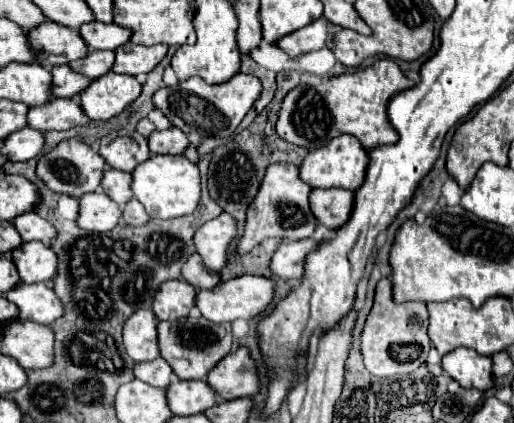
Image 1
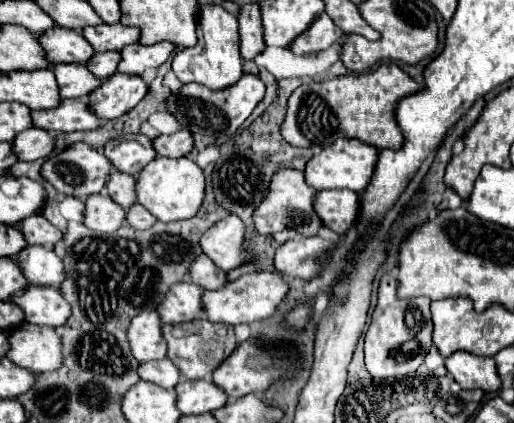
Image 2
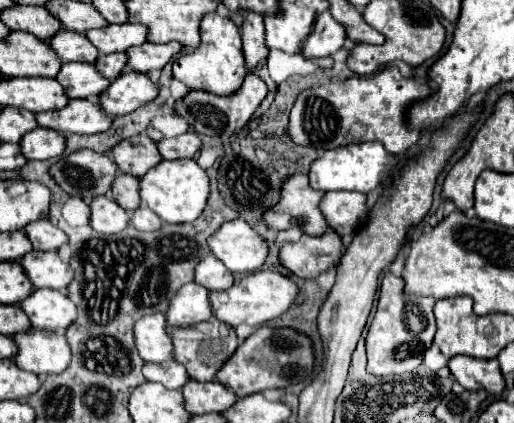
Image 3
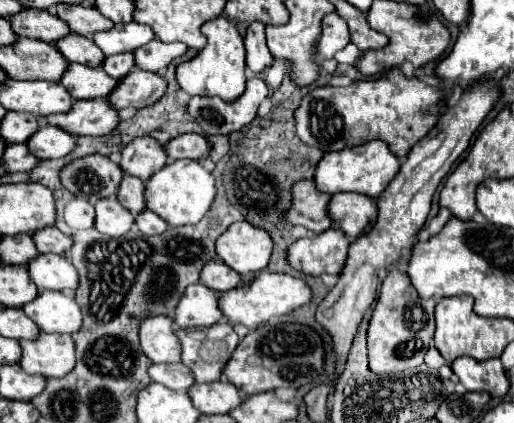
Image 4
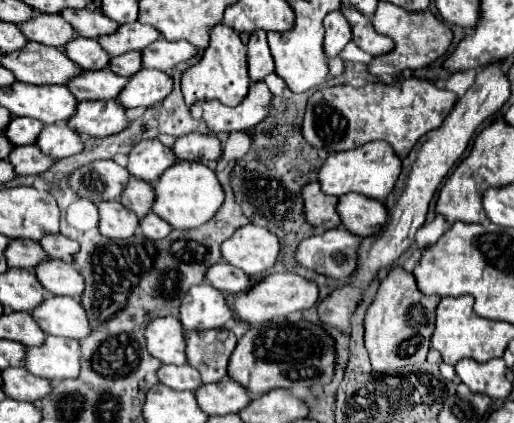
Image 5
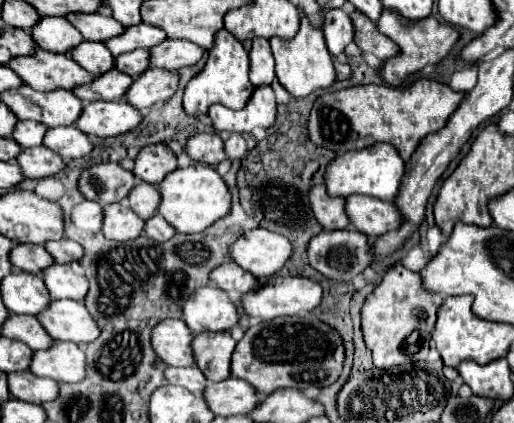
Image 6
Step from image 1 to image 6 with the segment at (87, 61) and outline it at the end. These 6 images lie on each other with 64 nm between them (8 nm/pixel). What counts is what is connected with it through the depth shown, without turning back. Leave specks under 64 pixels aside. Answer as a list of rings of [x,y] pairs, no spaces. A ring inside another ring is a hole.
[[[134,50],[116,58],[116,68],[138,78],[150,66],[150,50]]]

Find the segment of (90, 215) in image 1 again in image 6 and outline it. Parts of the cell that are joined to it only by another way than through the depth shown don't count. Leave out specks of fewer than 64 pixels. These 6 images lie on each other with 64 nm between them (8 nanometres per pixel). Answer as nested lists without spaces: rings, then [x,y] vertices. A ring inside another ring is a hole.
[[[126,202],[104,206],[104,226],[102,232],[106,238],[116,242],[136,240],[144,230],[144,220],[138,218]]]

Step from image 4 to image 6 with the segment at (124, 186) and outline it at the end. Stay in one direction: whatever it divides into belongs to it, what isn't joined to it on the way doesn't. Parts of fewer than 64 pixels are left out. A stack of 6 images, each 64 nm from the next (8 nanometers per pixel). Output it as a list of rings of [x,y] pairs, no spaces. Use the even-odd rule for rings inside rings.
[[[140,182],[128,196],[130,208],[142,218],[148,220],[156,214],[156,204],[160,204],[160,190],[152,184]]]

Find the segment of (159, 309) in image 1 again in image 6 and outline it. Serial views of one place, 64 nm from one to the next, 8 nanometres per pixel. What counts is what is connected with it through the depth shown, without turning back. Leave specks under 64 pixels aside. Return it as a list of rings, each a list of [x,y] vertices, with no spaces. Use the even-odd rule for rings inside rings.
[[[216,286],[198,288],[184,306],[184,322],[194,334],[224,332],[240,322],[236,304]]]

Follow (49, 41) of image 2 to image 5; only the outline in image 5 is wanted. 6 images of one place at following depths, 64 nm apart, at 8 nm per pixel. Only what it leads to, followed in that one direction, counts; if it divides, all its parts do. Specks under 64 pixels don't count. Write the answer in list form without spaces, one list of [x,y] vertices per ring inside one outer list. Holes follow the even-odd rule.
[[[74,38],[72,42],[68,42],[68,46],[64,46],[66,56],[82,66],[84,70],[104,70],[110,62],[110,56],[104,52],[104,48],[100,48],[98,40],[88,40],[88,38]]]

